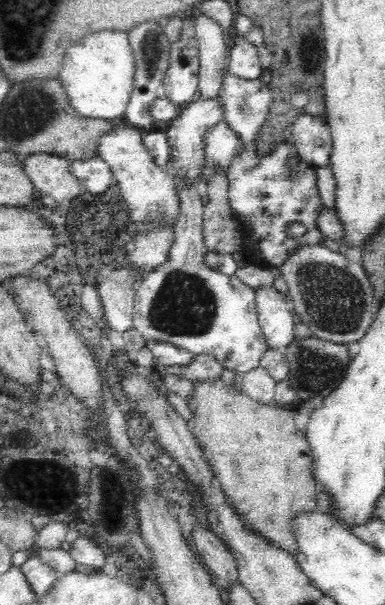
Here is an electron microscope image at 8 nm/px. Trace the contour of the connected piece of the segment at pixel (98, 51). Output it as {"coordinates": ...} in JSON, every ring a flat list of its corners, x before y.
{"coordinates":[[125,30,91,33,73,45,59,73,59,81,75,112,91,119,112,120,121,117,134,88,135,62,129,35]]}

